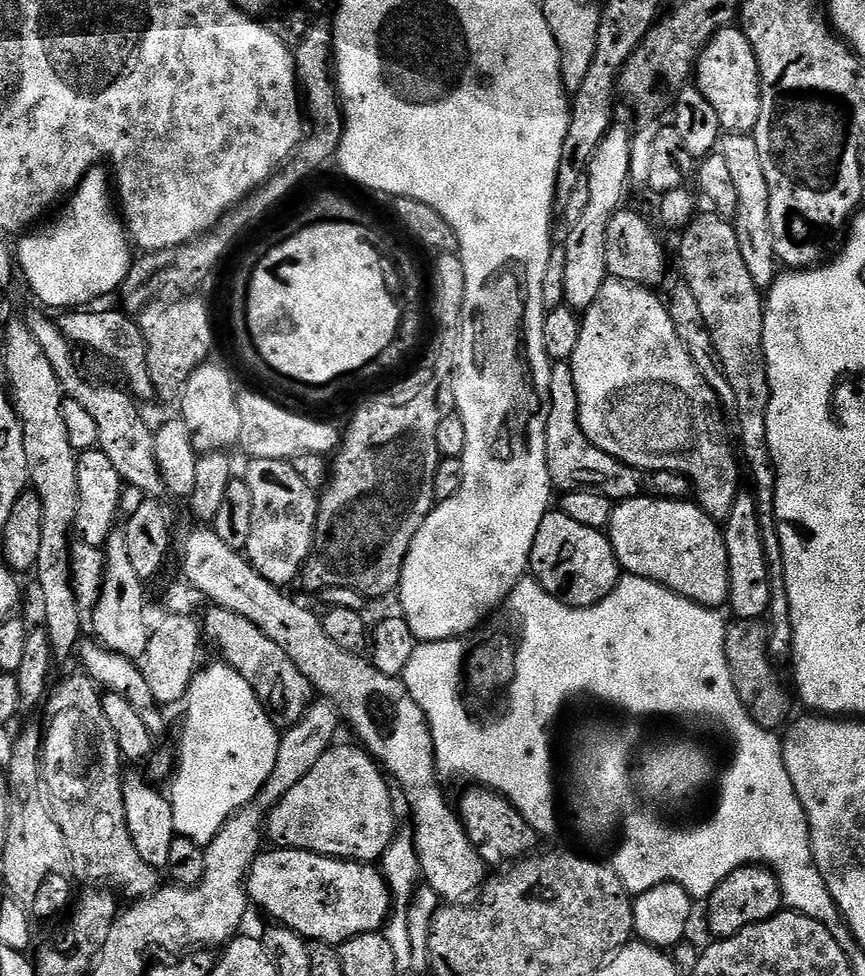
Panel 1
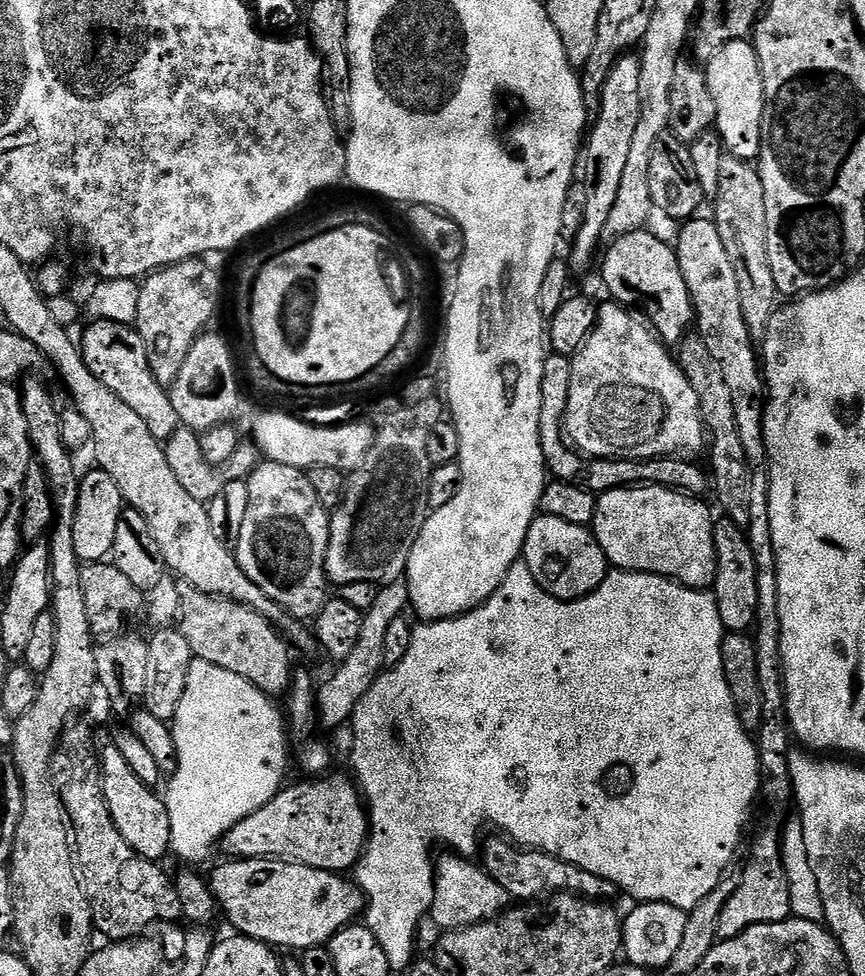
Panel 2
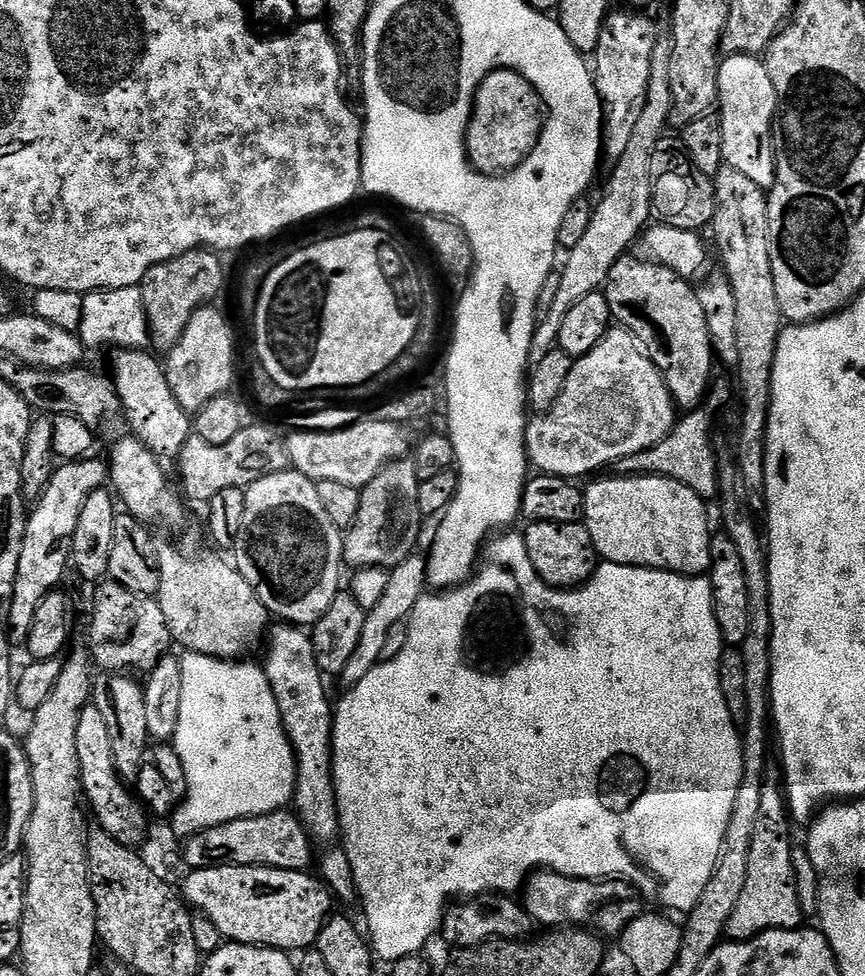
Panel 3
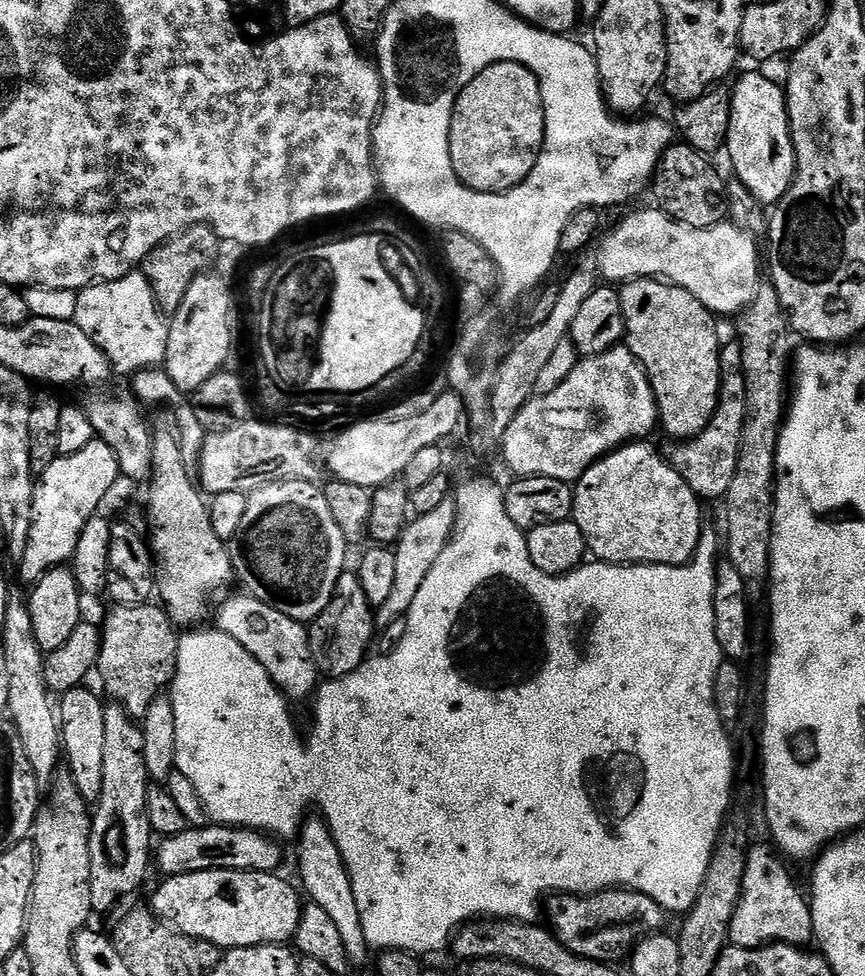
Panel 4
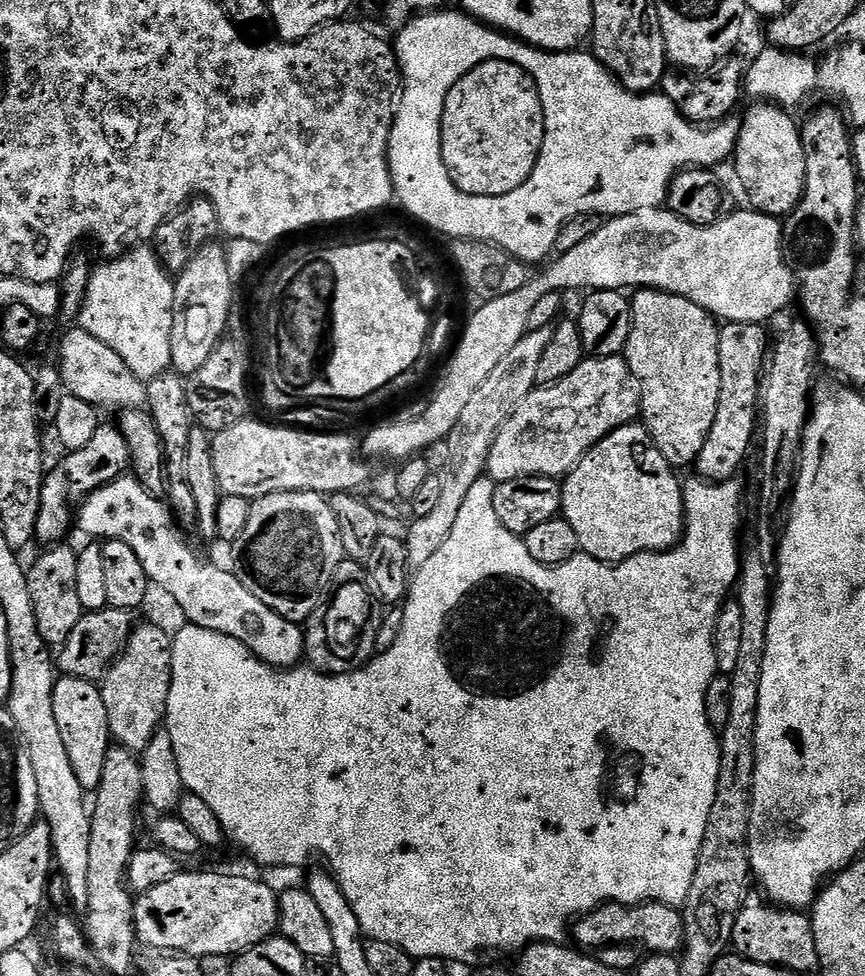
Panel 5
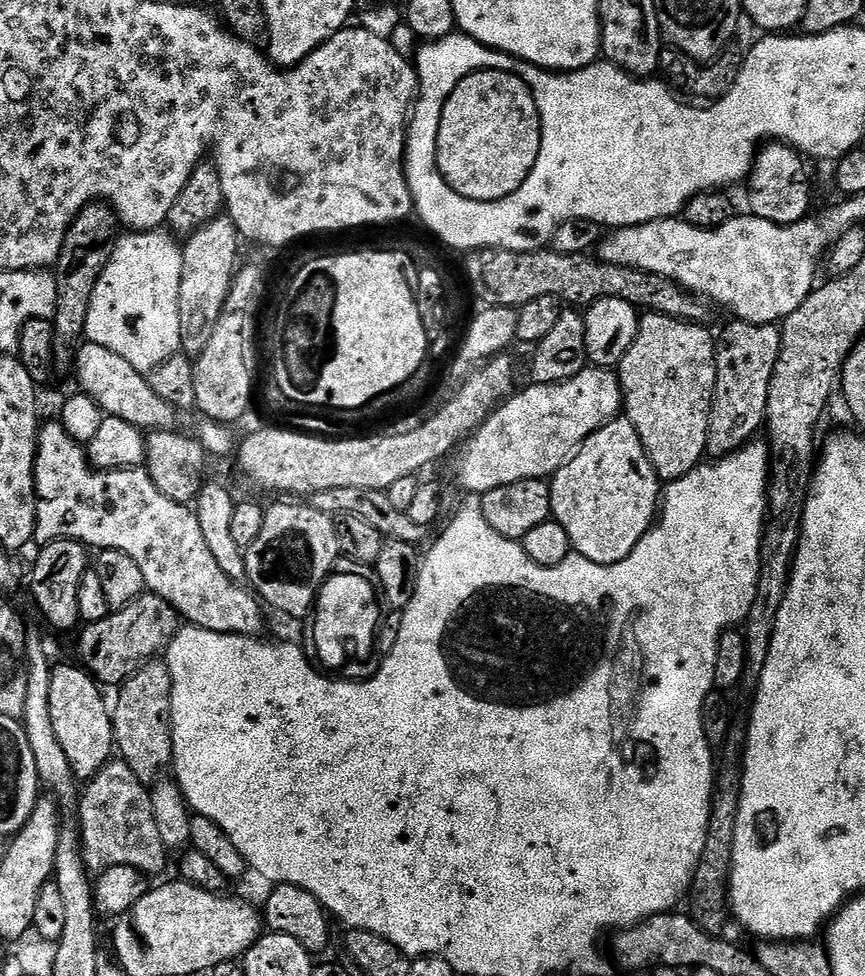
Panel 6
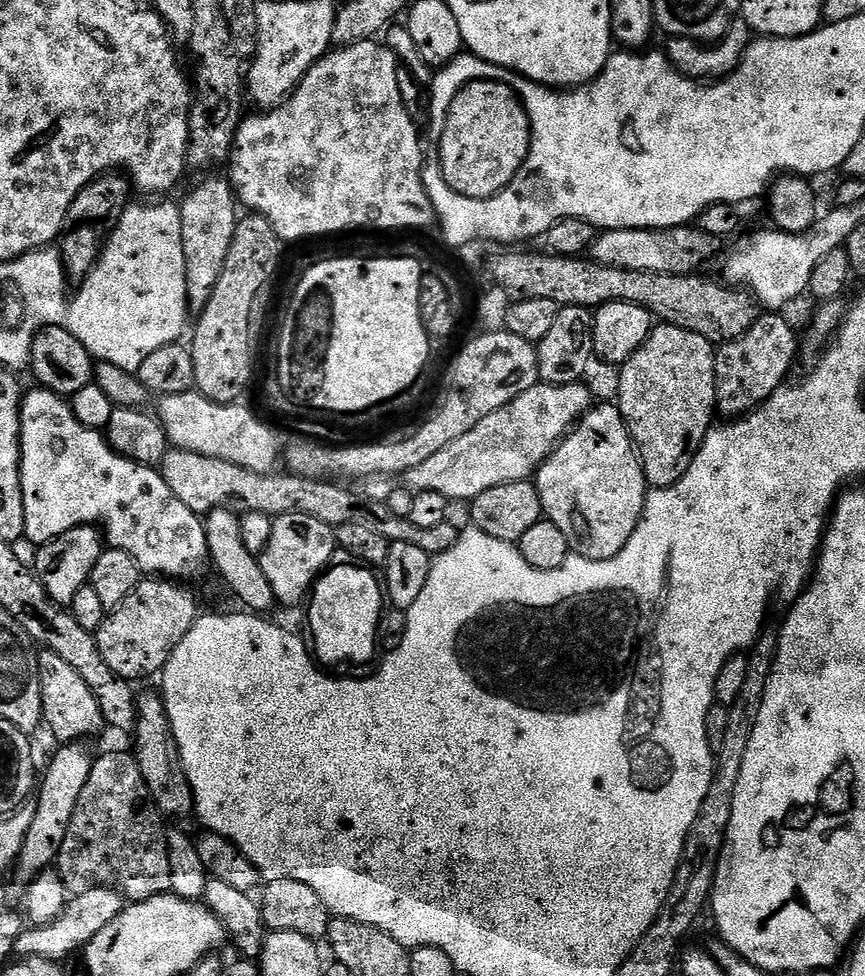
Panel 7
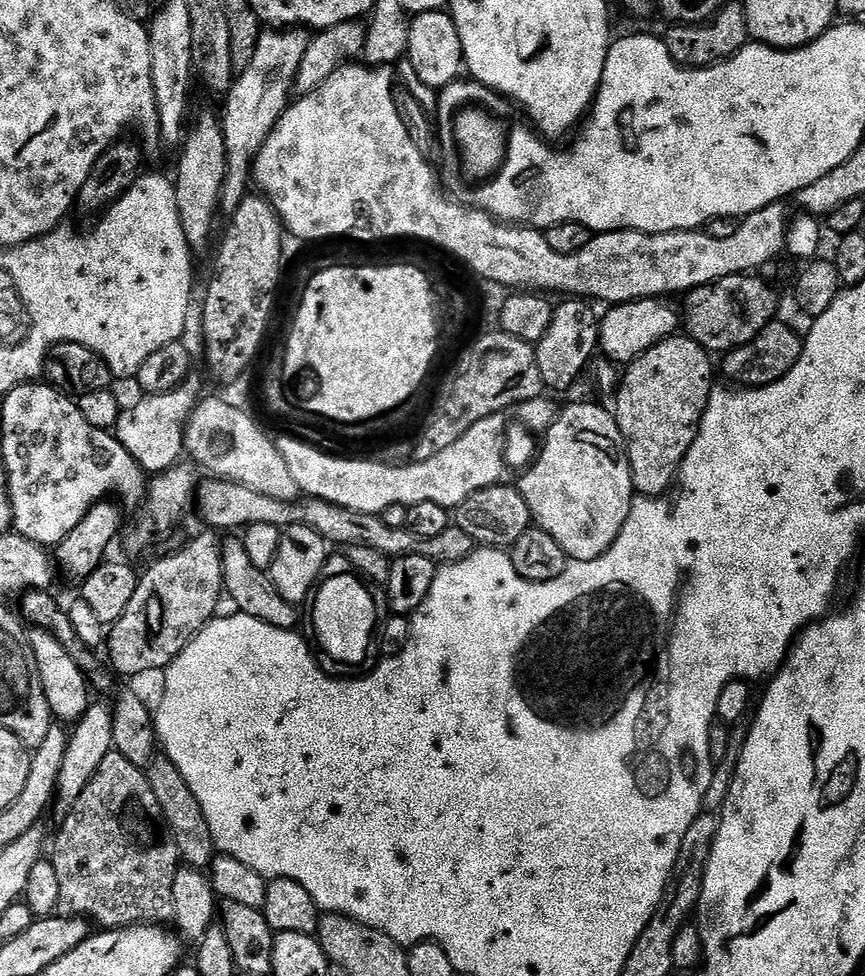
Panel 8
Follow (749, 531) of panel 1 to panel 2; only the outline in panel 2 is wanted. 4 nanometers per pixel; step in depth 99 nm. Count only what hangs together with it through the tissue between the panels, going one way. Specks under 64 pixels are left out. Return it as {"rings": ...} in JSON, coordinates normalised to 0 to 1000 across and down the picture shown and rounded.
{"rings":[[[840,531],[829,532],[827,538],[828,591],[821,606],[828,613],[838,644],[864,649],[873,640],[876,629],[876,584],[872,580],[872,564],[867,564],[867,555],[857,538]]]}

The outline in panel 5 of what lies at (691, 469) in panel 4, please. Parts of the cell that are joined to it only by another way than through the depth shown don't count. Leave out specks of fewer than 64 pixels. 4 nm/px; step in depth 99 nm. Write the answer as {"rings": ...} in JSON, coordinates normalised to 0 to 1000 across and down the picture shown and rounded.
{"rings":[[[867,330],[838,331],[832,337],[830,379],[835,383],[835,395],[825,436],[821,436],[821,445],[812,457],[812,465],[807,465],[802,476],[803,487],[810,492],[834,496],[837,492],[852,491],[857,487],[855,478],[859,477],[865,462],[868,459],[871,462],[872,452],[876,447],[876,431],[881,426],[879,390],[890,365],[890,347],[888,348],[886,337],[883,332]]]}

